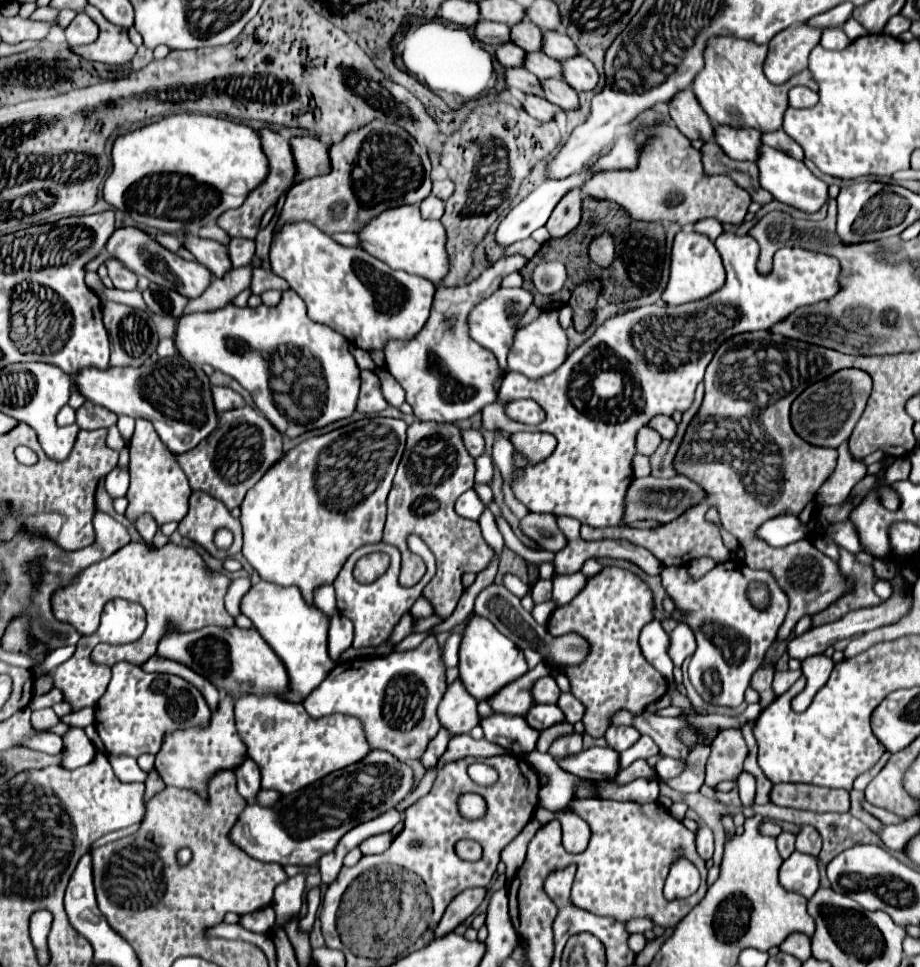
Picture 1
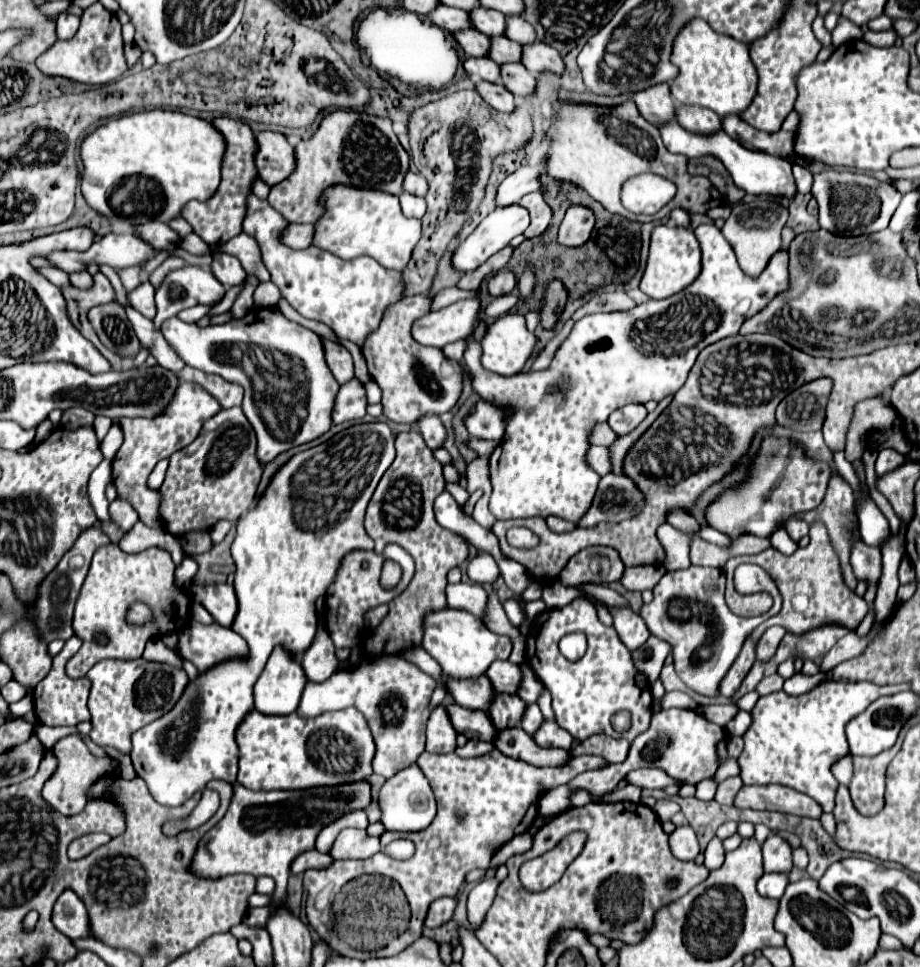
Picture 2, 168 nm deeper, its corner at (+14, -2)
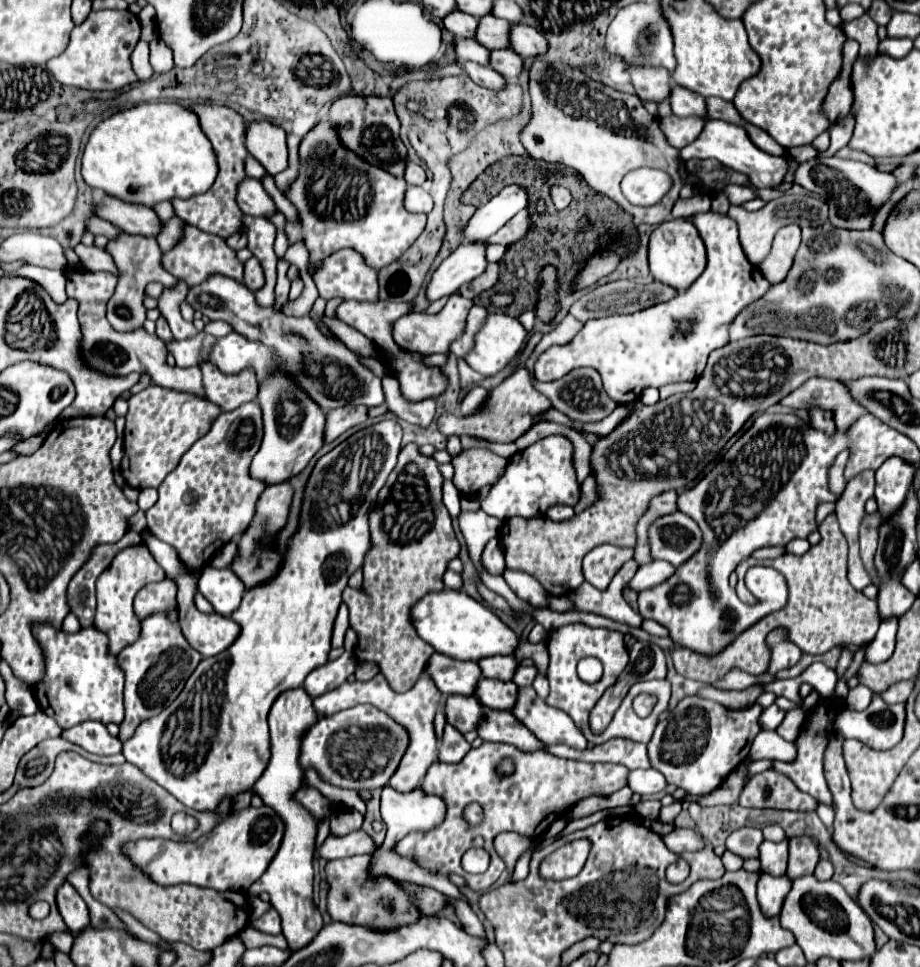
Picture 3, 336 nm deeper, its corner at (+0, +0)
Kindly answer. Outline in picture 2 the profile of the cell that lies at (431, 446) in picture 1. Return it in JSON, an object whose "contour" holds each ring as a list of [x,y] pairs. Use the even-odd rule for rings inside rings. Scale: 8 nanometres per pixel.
{"contour":[[[416,429],[396,435],[396,459],[384,473],[378,489],[366,511],[366,531],[374,539],[374,551],[380,555],[386,543],[402,545],[416,561],[416,573],[412,583],[390,601],[390,613],[374,629],[372,637],[364,643],[364,653],[370,657],[384,653],[400,653],[408,647],[422,643],[422,619],[432,611],[442,611],[446,603],[446,575],[452,567],[462,565],[468,559],[468,541],[448,529],[442,529],[434,517],[434,497],[446,489],[442,475],[442,463],[434,457],[434,451],[422,441],[422,433]]]}

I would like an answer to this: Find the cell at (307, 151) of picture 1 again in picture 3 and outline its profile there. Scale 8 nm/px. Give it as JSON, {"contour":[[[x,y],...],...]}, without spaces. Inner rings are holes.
{"contour":[[[266,119],[250,121],[248,131],[244,133],[244,145],[248,147],[248,153],[270,175],[276,175],[286,169],[288,151],[286,151],[286,133],[282,127]]]}

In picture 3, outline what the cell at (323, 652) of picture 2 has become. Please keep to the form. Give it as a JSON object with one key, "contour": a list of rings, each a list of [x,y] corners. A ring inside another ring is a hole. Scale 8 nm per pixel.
{"contour":[[[344,651],[340,659],[326,663],[318,669],[314,669],[306,681],[304,681],[304,691],[314,699],[316,695],[322,695],[326,691],[336,689],[340,683],[344,683],[356,669],[356,659],[350,651]]]}

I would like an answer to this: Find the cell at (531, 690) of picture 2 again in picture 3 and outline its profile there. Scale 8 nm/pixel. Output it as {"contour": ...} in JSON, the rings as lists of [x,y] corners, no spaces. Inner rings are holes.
{"contour":[[[518,663],[512,681],[514,681],[518,687],[526,687],[526,685],[532,685],[534,675],[536,675],[536,667],[528,667],[528,665],[520,665],[520,663]]]}

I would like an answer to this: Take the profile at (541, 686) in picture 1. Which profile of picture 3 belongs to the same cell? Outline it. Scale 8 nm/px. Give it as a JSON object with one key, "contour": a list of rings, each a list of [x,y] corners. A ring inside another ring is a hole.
{"contour":[[[496,655],[488,659],[478,659],[480,671],[488,679],[498,679],[498,681],[512,681],[514,669],[518,661],[512,655]]]}

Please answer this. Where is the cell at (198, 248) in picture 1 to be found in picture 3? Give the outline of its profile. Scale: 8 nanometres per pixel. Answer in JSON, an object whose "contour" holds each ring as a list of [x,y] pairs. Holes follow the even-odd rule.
{"contour":[[[106,195],[96,207],[94,215],[110,221],[124,233],[134,235],[158,235],[160,219],[148,207],[136,207],[136,203],[124,203],[122,199]]]}

